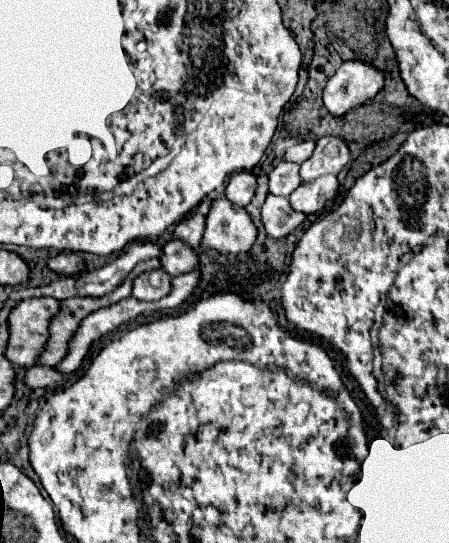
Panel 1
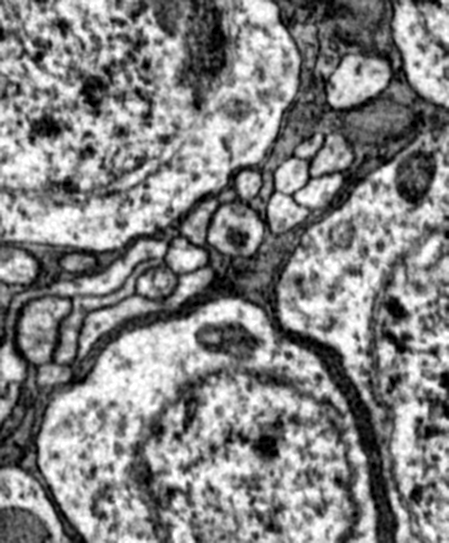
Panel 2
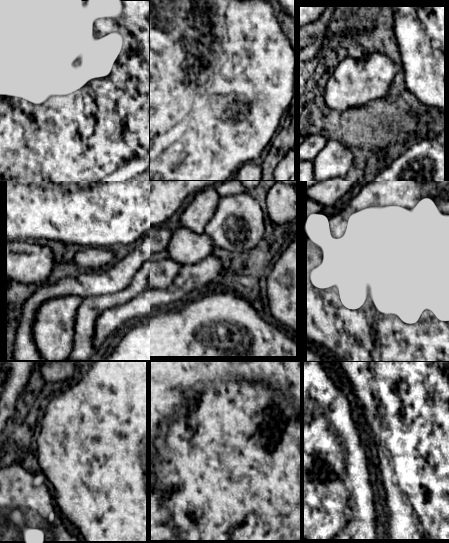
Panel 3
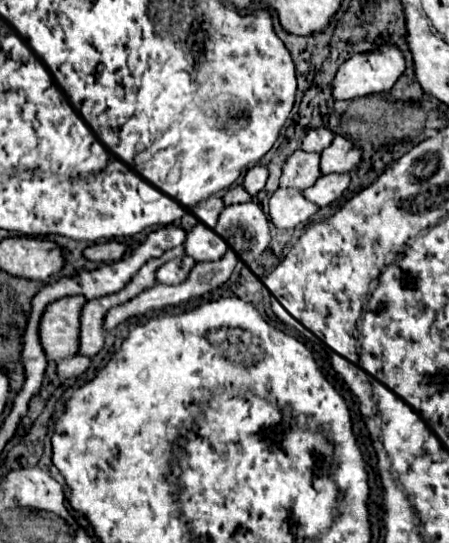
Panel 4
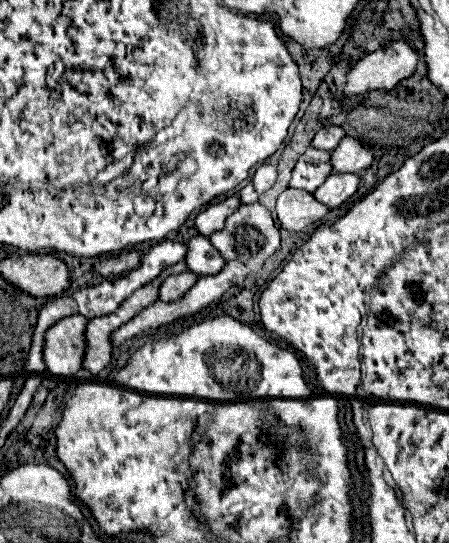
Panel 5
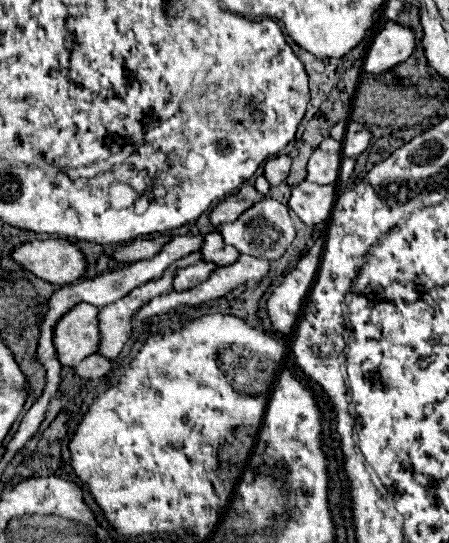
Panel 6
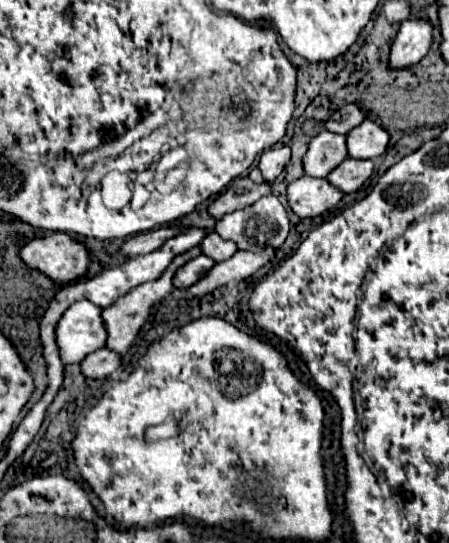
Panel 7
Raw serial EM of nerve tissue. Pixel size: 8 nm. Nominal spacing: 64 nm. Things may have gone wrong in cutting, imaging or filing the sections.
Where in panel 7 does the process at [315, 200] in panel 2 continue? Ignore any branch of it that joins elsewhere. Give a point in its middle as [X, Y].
[351, 174]

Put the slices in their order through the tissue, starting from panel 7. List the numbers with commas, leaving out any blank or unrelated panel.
7, 6, 5, 4, 3, 2, 1

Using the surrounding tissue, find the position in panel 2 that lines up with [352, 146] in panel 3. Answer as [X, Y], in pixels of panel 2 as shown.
[357, 139]

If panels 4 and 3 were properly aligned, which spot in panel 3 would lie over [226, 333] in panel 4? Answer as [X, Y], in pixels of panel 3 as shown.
[217, 333]

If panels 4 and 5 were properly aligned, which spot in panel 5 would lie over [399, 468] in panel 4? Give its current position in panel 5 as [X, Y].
[392, 465]

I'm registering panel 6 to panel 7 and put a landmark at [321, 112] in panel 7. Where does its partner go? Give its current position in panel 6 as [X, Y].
[332, 116]

